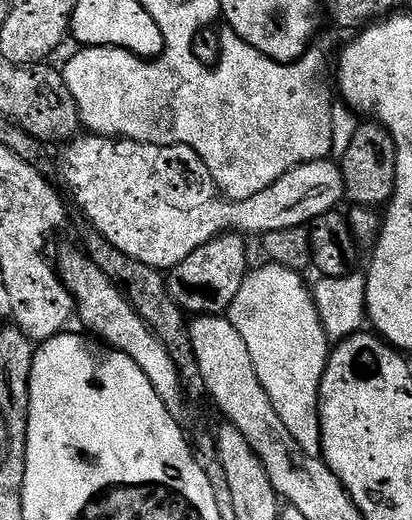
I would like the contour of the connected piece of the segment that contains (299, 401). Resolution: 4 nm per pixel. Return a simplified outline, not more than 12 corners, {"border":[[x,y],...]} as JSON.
{"border":[[253,268],[226,316],[278,419],[320,457],[330,338],[313,290]]}

